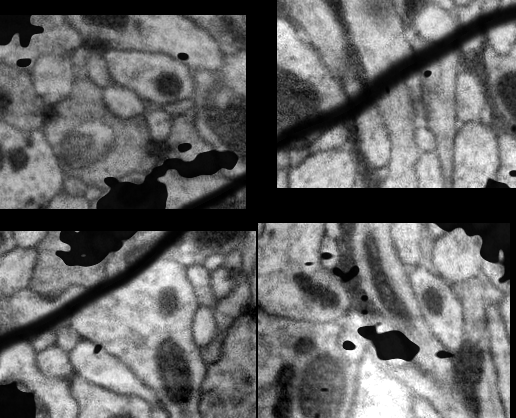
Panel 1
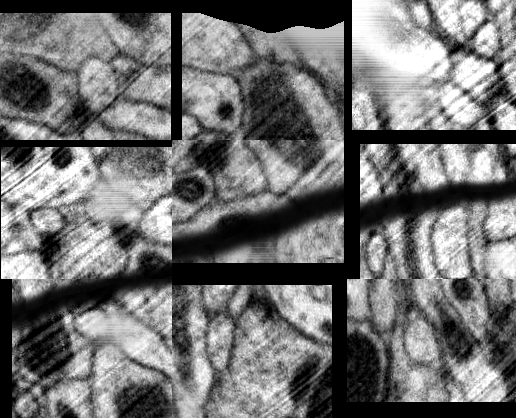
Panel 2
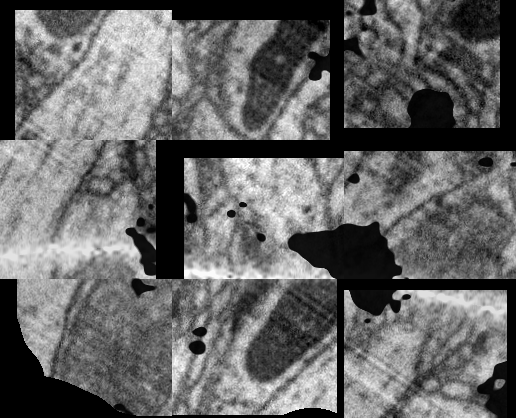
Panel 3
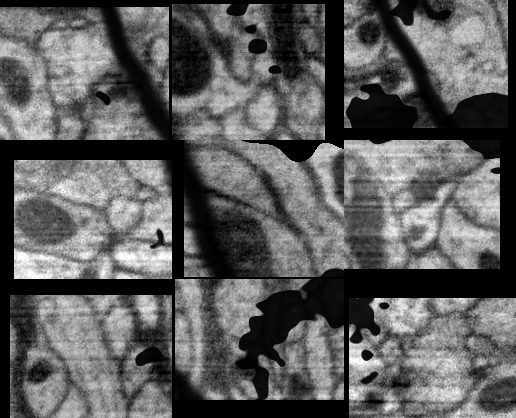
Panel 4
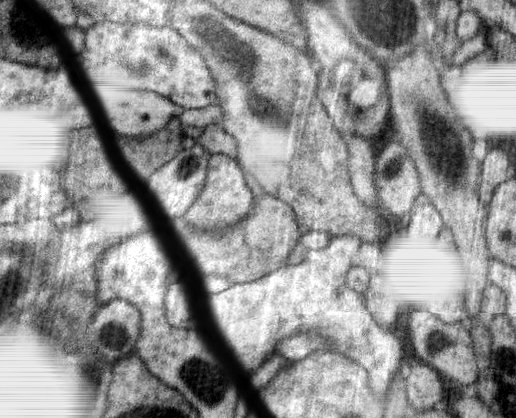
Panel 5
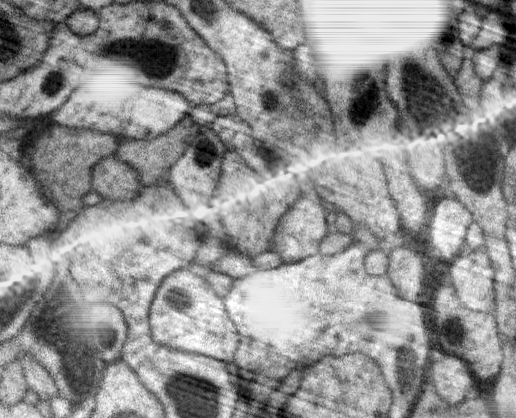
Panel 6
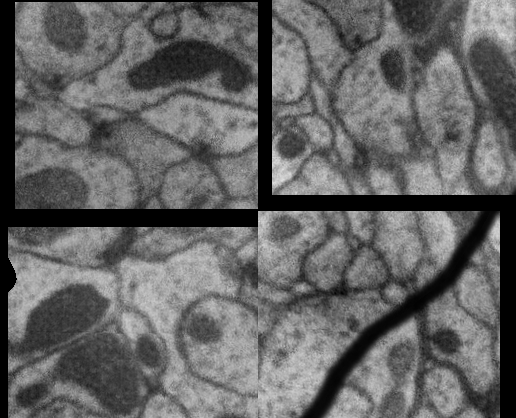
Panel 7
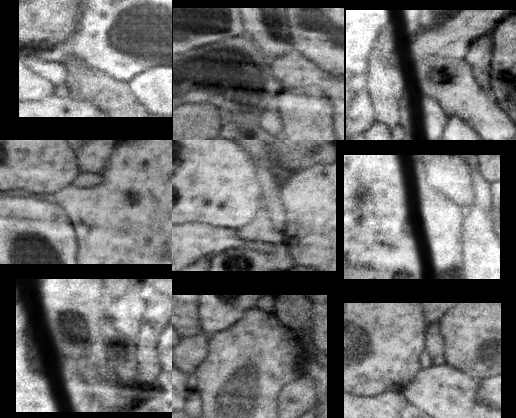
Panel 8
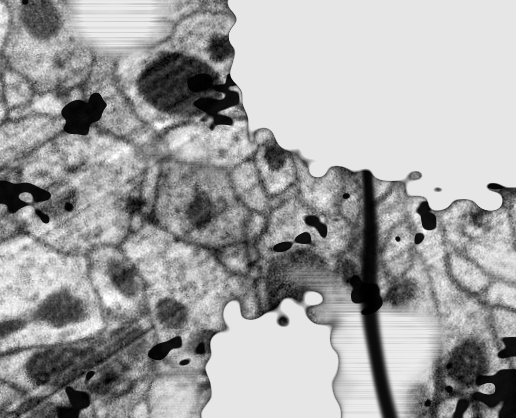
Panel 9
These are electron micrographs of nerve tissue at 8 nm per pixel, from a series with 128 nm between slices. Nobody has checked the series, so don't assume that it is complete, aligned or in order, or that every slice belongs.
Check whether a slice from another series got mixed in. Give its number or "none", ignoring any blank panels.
3

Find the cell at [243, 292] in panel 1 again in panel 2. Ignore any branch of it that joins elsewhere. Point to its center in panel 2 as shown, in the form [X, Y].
[222, 332]

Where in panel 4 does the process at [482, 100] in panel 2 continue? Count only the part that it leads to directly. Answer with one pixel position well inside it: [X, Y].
[265, 112]

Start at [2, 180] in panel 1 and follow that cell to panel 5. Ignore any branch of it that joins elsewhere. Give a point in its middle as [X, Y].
[130, 57]

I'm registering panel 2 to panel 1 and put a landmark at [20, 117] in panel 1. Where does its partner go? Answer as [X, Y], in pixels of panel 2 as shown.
[59, 131]

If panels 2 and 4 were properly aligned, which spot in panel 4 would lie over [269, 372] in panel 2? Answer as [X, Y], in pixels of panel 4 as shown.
[118, 132]

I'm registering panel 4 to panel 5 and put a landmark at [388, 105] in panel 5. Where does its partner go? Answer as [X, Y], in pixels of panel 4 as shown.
[34, 300]

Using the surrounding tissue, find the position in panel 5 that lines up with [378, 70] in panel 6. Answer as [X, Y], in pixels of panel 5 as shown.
[379, 73]

